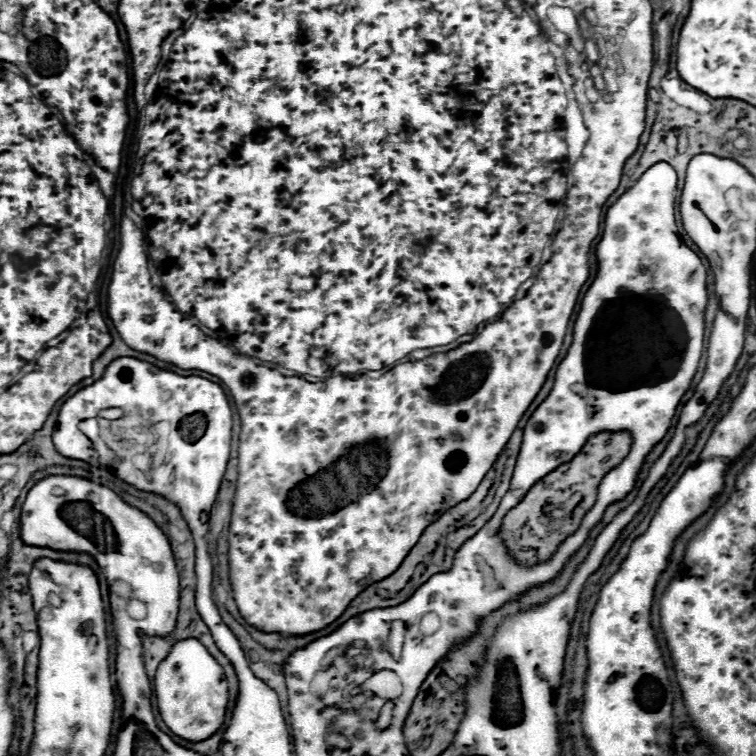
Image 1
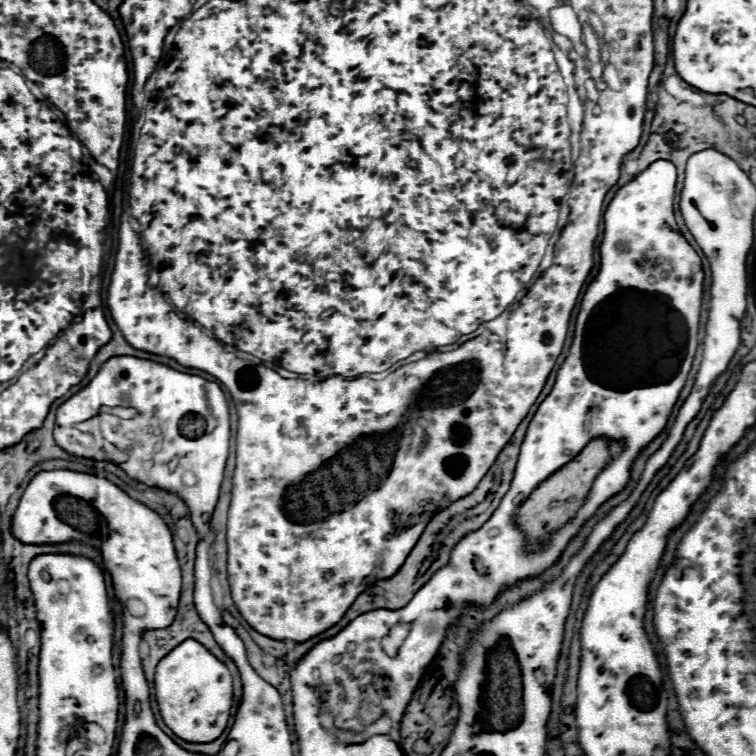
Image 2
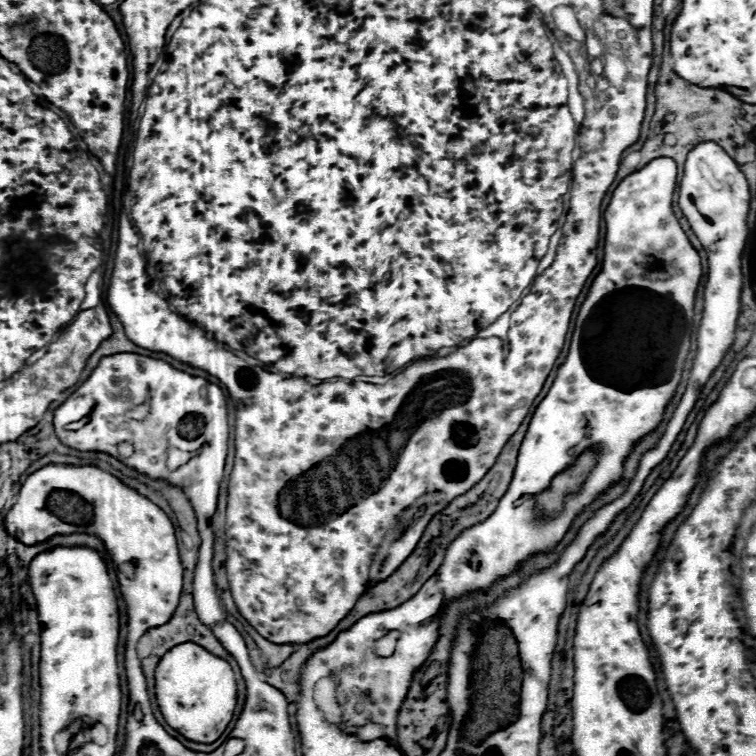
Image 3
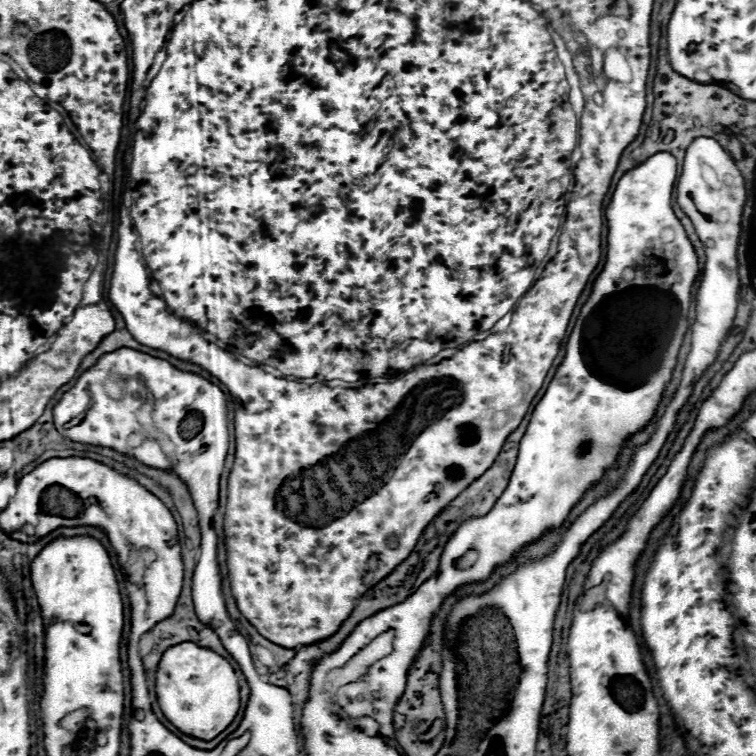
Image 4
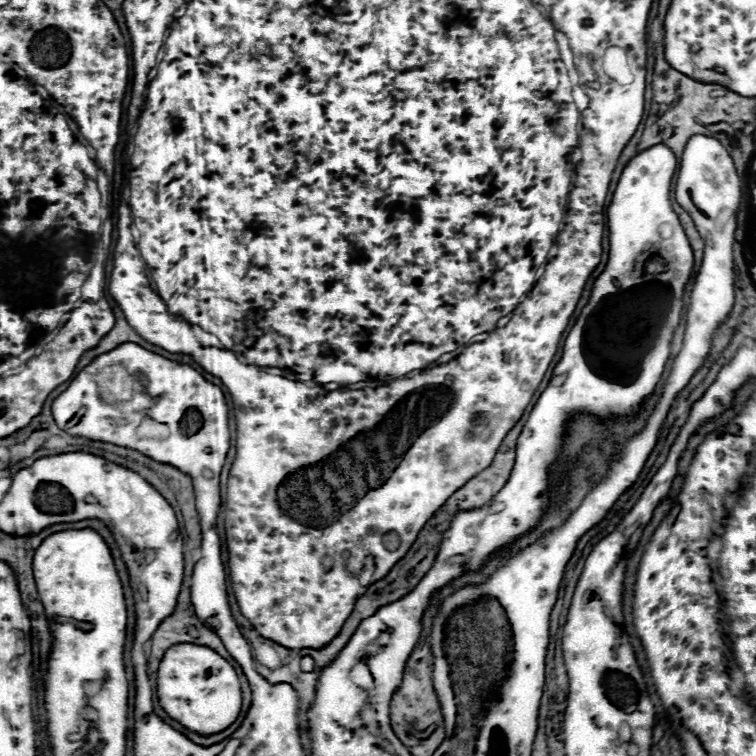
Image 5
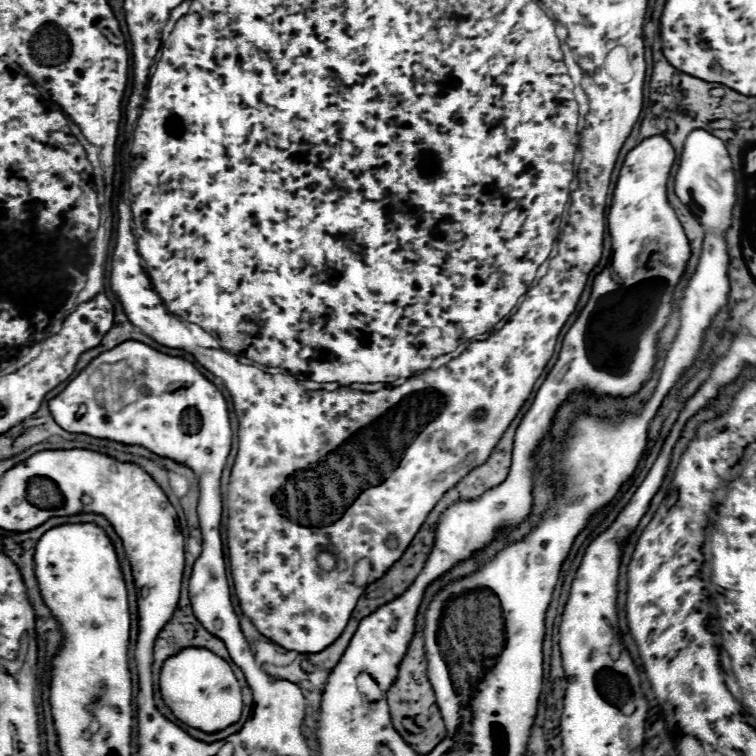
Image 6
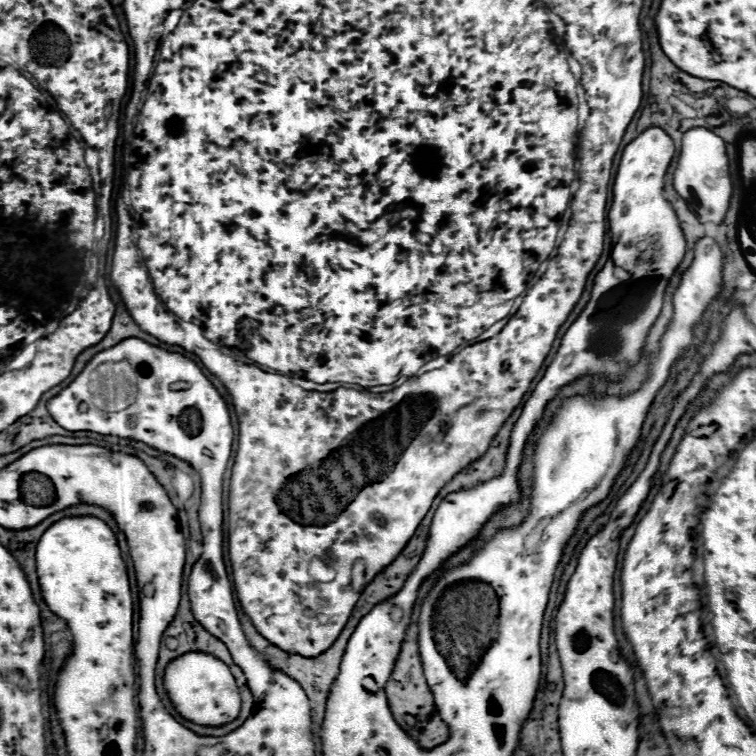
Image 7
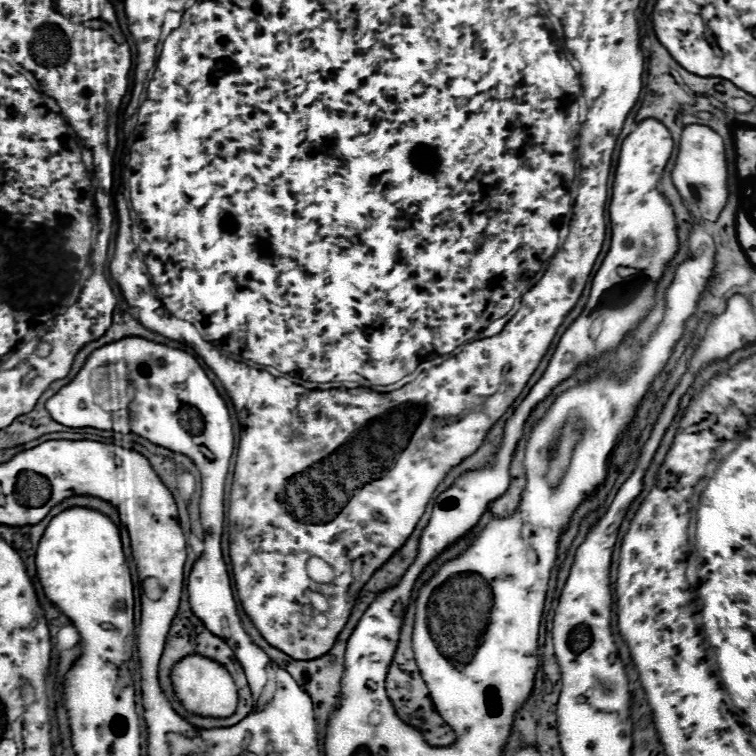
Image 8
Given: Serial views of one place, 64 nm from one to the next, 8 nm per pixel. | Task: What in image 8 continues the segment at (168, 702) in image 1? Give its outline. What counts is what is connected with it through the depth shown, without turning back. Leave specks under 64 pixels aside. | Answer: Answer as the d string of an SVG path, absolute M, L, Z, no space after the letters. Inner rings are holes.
M188 656L186 660L182 660L182 664L176 664L172 686L182 706L188 712L194 712L200 716L214 716L214 718L230 716L234 714L234 708L238 704L238 694L234 690L234 682L230 680L228 672L220 664L214 664L204 656Z

